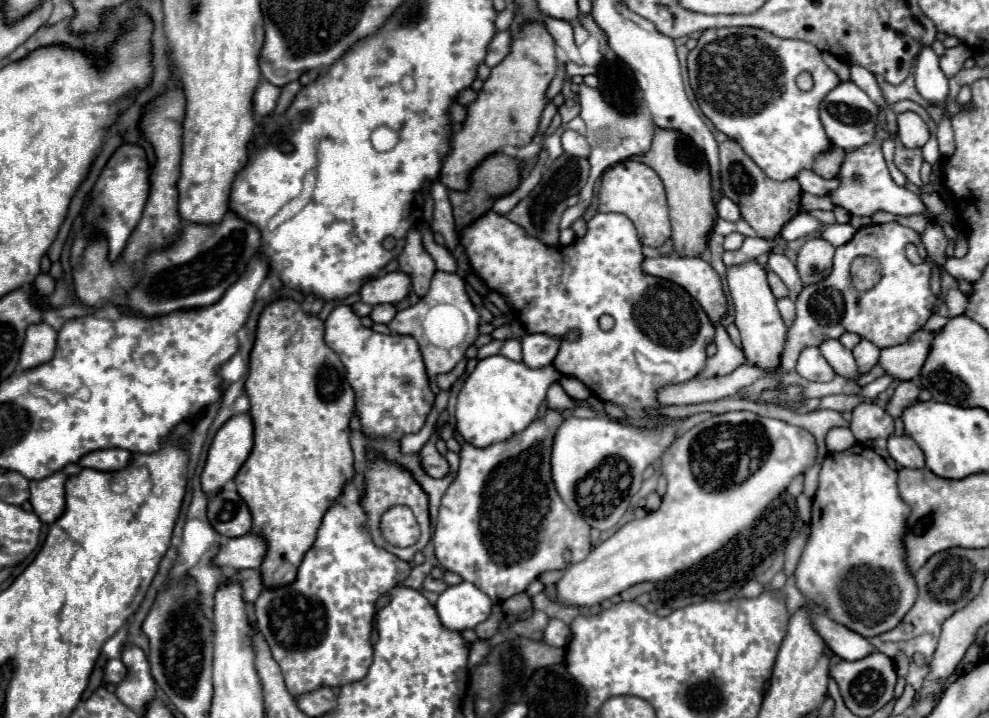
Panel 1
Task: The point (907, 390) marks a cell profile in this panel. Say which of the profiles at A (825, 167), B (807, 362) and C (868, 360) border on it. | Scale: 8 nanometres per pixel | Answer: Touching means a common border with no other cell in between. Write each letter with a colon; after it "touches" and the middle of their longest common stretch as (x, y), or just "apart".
A: apart
B: apart
C: apart

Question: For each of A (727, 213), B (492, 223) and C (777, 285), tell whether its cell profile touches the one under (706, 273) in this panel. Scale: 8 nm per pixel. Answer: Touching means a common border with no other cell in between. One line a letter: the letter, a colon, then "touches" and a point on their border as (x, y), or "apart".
A: apart
B: touches (681, 287)
C: apart

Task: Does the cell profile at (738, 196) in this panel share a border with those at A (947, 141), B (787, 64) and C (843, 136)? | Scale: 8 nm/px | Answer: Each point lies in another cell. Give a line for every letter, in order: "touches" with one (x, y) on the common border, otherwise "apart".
A: apart
B: touches (757, 164)
C: apart

